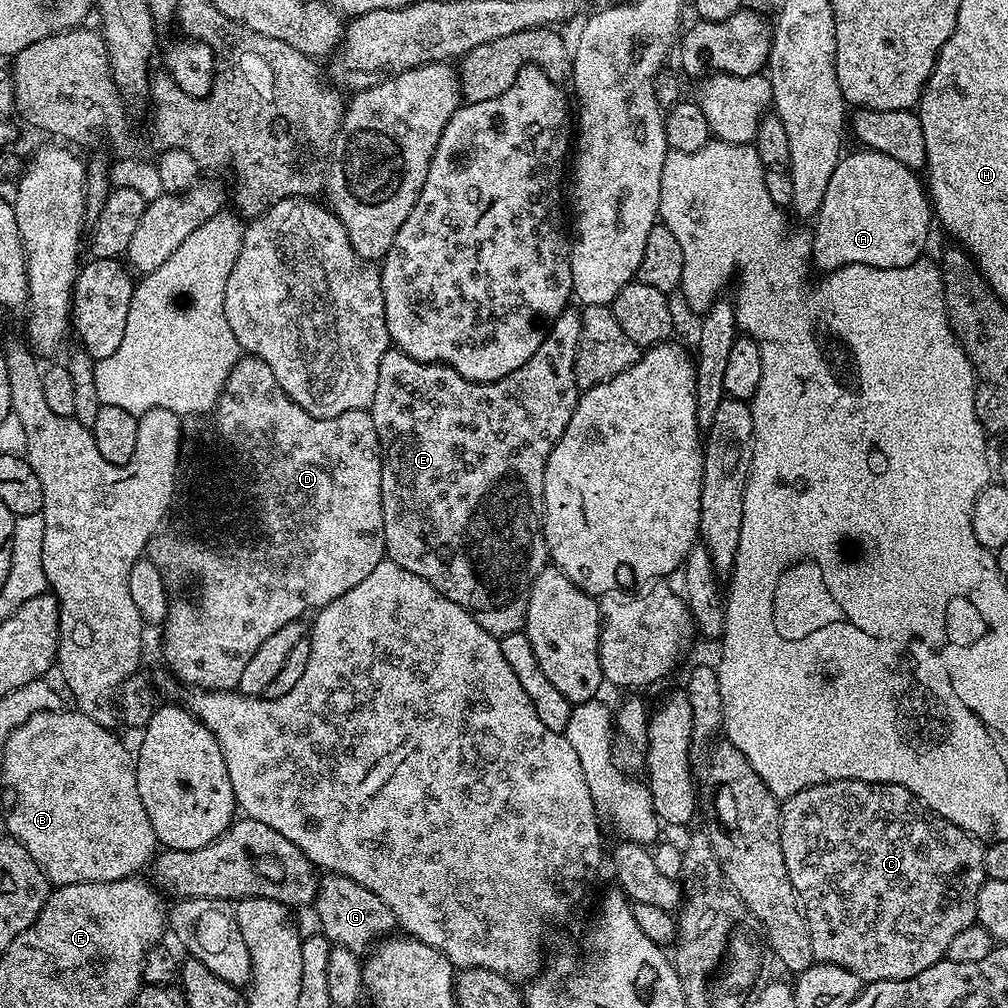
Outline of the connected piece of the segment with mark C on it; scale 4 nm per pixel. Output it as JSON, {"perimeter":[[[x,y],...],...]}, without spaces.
{"perimeter":[[[835,780],[829,784],[815,784],[809,788],[798,790],[798,794],[787,797],[780,805],[780,841],[782,842],[782,858],[786,858],[786,870],[790,874],[790,882],[796,891],[796,899],[800,902],[808,929],[810,930],[810,946],[812,959],[825,964],[837,964],[854,974],[858,974],[861,982],[873,980],[909,980],[914,974],[922,974],[930,966],[945,959],[950,941],[961,930],[977,923],[976,899],[978,890],[986,879],[984,874],[985,845],[966,830],[954,826],[938,813],[925,808],[910,790],[897,784],[871,784],[861,780]]]}

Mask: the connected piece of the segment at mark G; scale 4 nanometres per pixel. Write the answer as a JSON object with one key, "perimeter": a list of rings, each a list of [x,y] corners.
{"perimeter":[[[336,872],[319,877],[314,911],[320,919],[319,931],[332,944],[357,954],[367,953],[397,927],[396,915],[390,910],[390,906],[386,906],[386,902],[382,902],[382,898],[378,898],[378,894]]]}

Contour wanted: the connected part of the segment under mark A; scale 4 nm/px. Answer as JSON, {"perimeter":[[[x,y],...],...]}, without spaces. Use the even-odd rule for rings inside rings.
{"perimeter":[[[859,150],[860,152],[852,152],[841,155],[838,166],[834,166],[834,174],[830,174],[830,182],[826,186],[826,194],[822,194],[822,206],[816,211],[814,217],[814,225],[816,229],[811,229],[810,239],[812,242],[812,258],[811,263],[821,268],[821,273],[827,274],[841,268],[846,264],[865,264],[871,268],[901,268],[902,266],[910,266],[915,260],[921,259],[925,255],[924,247],[928,244],[928,231],[931,230],[932,224],[934,228],[934,213],[930,203],[930,197],[926,191],[926,184],[923,179],[920,180],[913,169],[907,168],[902,162],[898,162],[898,158],[890,158],[890,154],[882,154],[881,152],[873,152],[871,150]]]}

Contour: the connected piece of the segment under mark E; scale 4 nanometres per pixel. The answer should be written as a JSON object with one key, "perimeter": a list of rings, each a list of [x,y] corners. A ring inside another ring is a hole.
{"perimeter":[[[569,306],[564,313],[553,322],[544,336],[542,346],[530,354],[530,358],[518,370],[506,374],[506,378],[498,378],[494,382],[474,382],[462,378],[449,364],[423,364],[410,358],[399,348],[392,346],[386,354],[382,354],[382,363],[378,366],[378,386],[374,390],[374,402],[371,406],[374,430],[378,430],[380,443],[380,461],[382,462],[382,526],[384,527],[384,551],[387,559],[394,561],[402,570],[410,570],[410,574],[418,574],[430,586],[434,586],[450,602],[458,602],[482,626],[482,630],[491,636],[501,637],[511,632],[519,632],[524,627],[528,595],[532,589],[534,578],[549,563],[548,547],[544,541],[544,475],[546,474],[546,458],[550,450],[562,438],[562,430],[570,422],[576,409],[576,401],[580,398],[581,389],[576,387],[574,366],[582,334],[580,312]]]}

